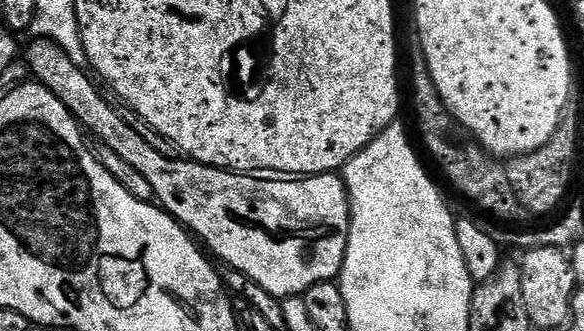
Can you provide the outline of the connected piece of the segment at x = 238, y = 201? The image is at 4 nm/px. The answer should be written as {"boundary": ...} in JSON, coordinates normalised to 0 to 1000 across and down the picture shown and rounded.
{"boundary":[[[63,115],[53,130],[45,154],[58,224],[53,230],[96,281],[134,375],[156,411],[161,405],[170,435],[233,508],[260,559],[277,634],[296,650],[354,749],[360,743],[385,804],[402,807],[479,906],[515,894],[534,861],[563,855],[584,834],[599,701],[599,598],[584,526],[437,535],[353,505],[318,474],[281,474],[212,366],[207,332],[195,335],[193,317],[168,278],[170,254],[146,211],[132,205],[103,136]]]}

